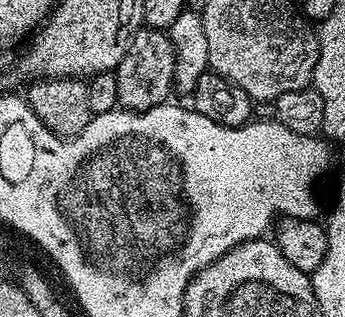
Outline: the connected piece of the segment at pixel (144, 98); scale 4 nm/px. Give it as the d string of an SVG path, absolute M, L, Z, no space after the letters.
M141 26L133 34L124 57L115 69L118 105L130 112L145 112L165 103L173 95L175 50L167 31Z

